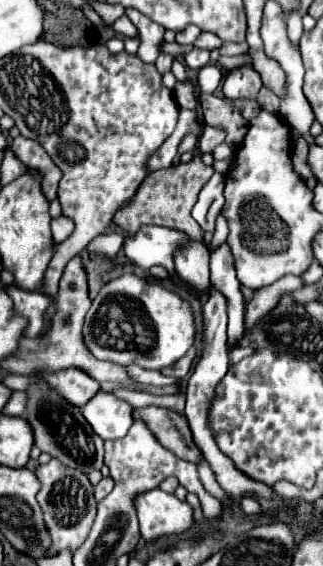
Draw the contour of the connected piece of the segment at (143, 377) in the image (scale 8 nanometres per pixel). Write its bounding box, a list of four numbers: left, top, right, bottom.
[128,366,178,386]

